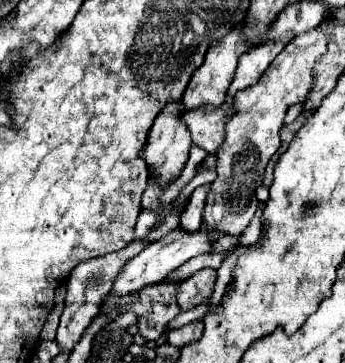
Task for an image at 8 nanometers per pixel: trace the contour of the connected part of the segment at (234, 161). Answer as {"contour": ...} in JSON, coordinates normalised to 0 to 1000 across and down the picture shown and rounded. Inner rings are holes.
{"contour":[[[942,63],[913,74],[913,85],[890,85],[855,102],[797,157],[786,185],[762,201],[762,212],[739,234],[693,251],[675,267],[675,289],[687,311],[658,333],[652,394],[623,421],[629,493],[617,499],[588,581],[588,614],[606,636],[699,647],[722,620],[722,609],[733,603],[739,576],[751,565],[739,521],[762,504],[762,471],[786,427],[814,399],[809,355],[820,350],[826,311],[843,289],[878,284],[890,251],[901,251],[901,240],[913,234],[907,190],[913,174],[930,163],[930,152],[942,152],[948,140],[948,107],[954,107],[954,85]]]}

